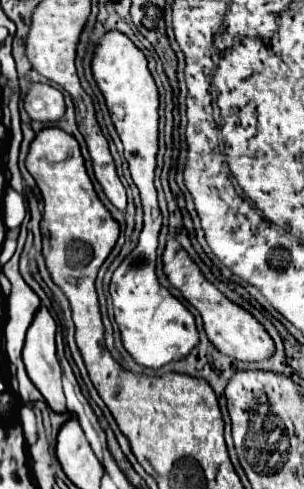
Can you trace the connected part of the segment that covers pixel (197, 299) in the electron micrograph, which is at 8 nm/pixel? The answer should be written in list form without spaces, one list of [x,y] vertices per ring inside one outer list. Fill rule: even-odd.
[[[168,240],[166,250],[162,254],[162,262],[164,262],[164,274],[168,276],[170,284],[174,288],[178,288],[182,292],[182,296],[200,312],[208,340],[222,354],[226,354],[234,360],[242,360],[242,362],[262,362],[274,354],[274,340],[262,328],[262,324],[248,310],[230,302],[214,284],[210,284],[202,276],[200,268],[192,262],[192,258],[186,254],[186,250],[176,240]]]

